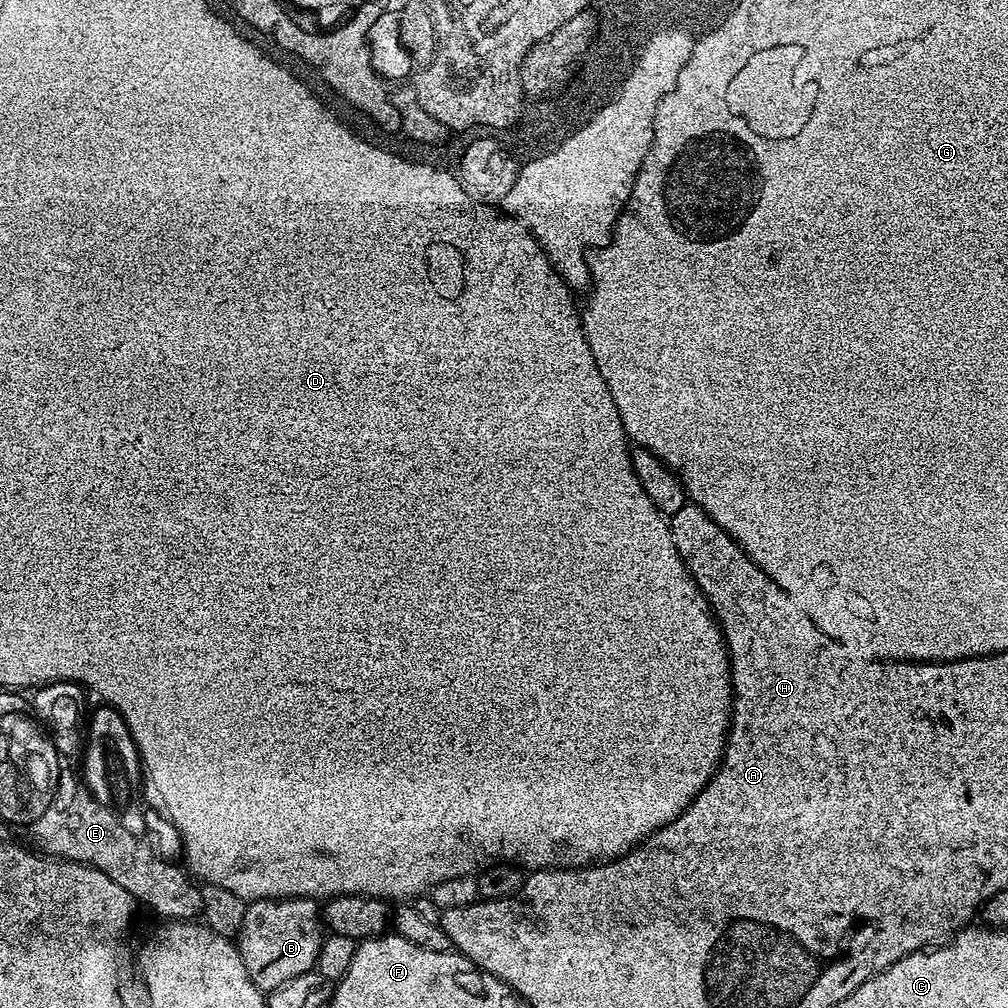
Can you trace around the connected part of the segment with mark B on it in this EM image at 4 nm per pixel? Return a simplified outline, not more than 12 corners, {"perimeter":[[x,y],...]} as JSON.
{"perimeter":[[256,898],[238,947],[272,993],[316,968],[326,936],[308,898]]}

